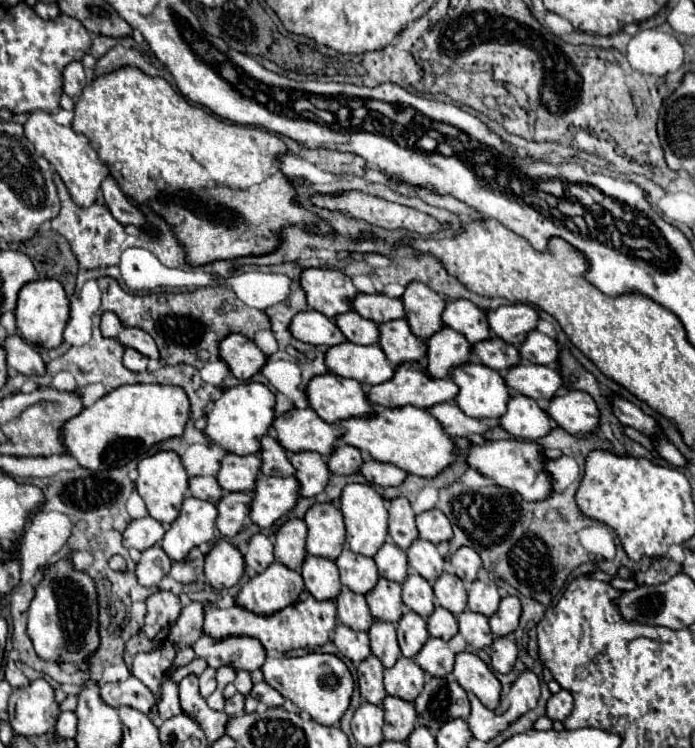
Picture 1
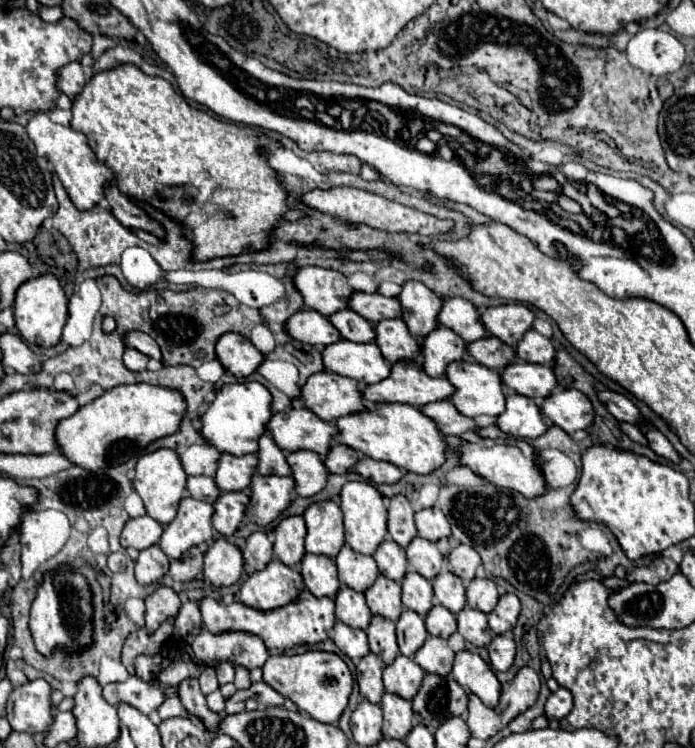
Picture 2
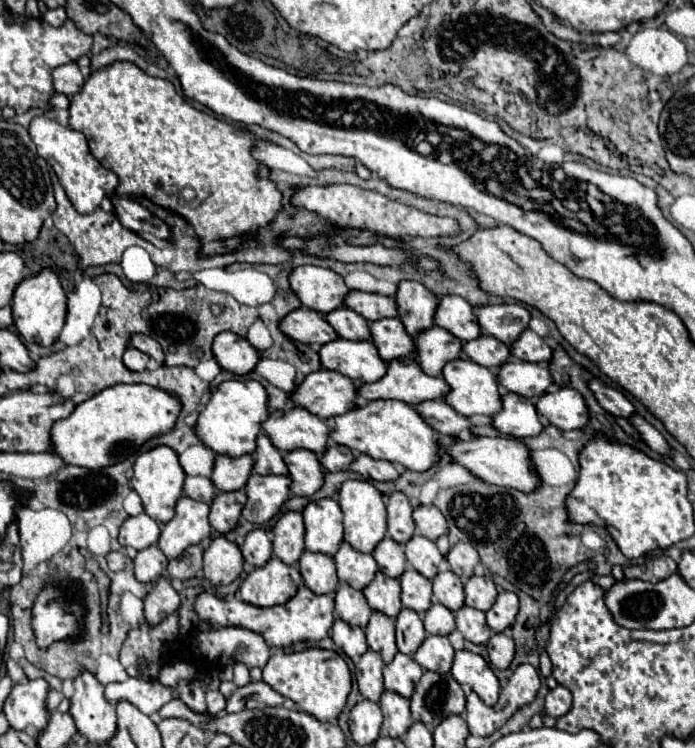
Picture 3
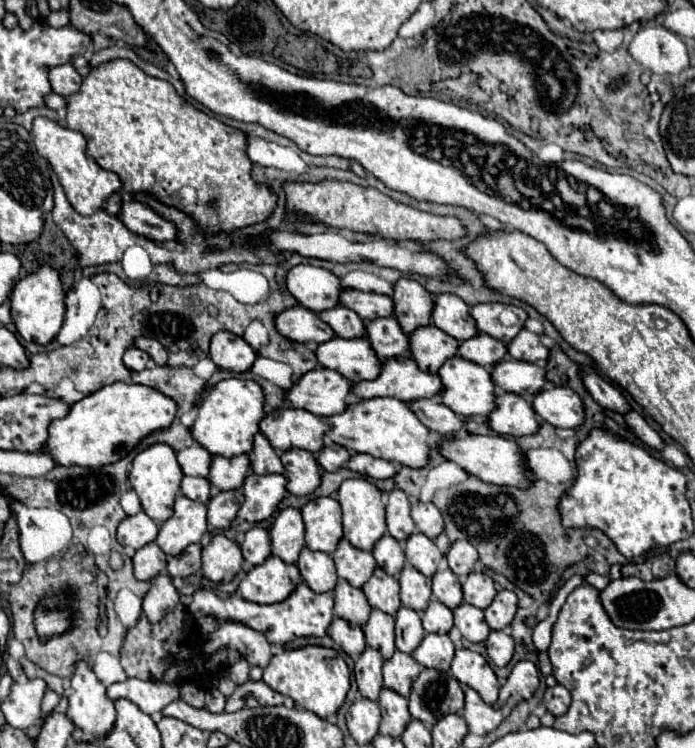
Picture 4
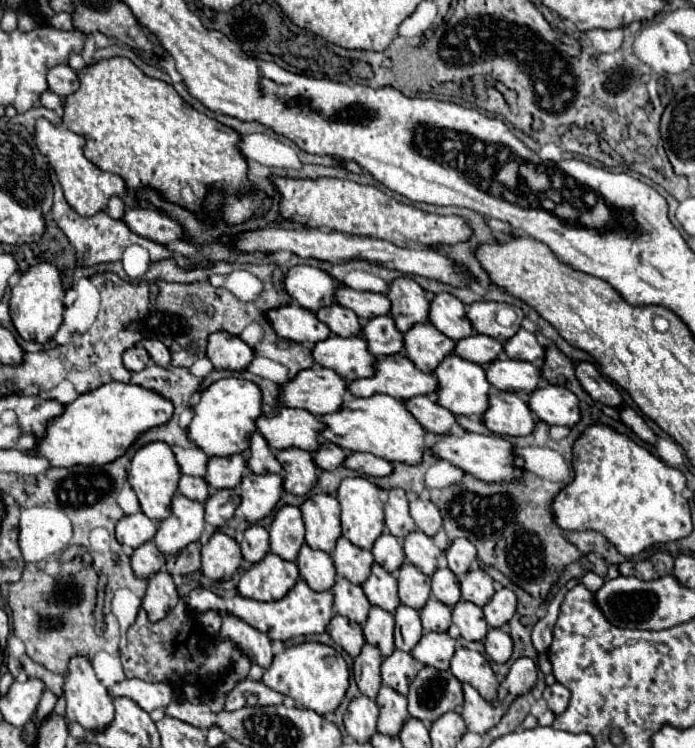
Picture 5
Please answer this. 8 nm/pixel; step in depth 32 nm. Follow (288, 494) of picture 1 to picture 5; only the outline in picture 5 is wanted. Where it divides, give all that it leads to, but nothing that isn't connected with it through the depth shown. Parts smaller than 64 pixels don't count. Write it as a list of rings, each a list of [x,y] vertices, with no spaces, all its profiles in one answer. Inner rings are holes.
[[[246,472],[240,484],[242,502],[236,510],[236,516],[254,524],[266,518],[276,508],[282,494],[284,494],[284,480],[280,474],[256,476],[252,472]]]

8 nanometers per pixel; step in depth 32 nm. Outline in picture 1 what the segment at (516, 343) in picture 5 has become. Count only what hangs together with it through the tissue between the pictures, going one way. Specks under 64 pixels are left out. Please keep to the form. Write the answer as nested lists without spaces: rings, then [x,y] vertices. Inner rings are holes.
[[[534,330],[528,334],[526,342],[520,346],[520,356],[524,362],[532,364],[556,364],[558,362],[558,344],[554,338],[548,338],[546,334]]]

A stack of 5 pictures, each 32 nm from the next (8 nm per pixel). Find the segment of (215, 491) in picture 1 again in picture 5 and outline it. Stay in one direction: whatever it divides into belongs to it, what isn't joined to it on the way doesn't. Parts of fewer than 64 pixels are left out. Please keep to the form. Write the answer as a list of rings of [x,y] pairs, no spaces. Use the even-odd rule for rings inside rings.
[[[182,476],[180,484],[178,484],[178,492],[184,494],[190,500],[196,502],[204,502],[210,496],[210,486],[204,478],[196,478],[196,476]]]

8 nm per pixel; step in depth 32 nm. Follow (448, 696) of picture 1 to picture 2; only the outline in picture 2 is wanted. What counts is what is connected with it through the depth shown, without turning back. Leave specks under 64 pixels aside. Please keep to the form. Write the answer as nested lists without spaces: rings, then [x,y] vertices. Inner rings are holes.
[[[426,674],[412,706],[416,718],[420,718],[418,722],[430,732],[436,732],[436,728],[450,716],[466,716],[468,696],[452,676]]]

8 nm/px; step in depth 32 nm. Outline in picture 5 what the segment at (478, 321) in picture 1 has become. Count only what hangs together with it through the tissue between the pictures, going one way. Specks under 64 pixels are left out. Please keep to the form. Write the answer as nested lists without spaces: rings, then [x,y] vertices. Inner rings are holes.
[[[440,292],[432,298],[430,322],[452,340],[462,340],[474,334],[474,328],[466,318],[466,306],[448,292]]]

